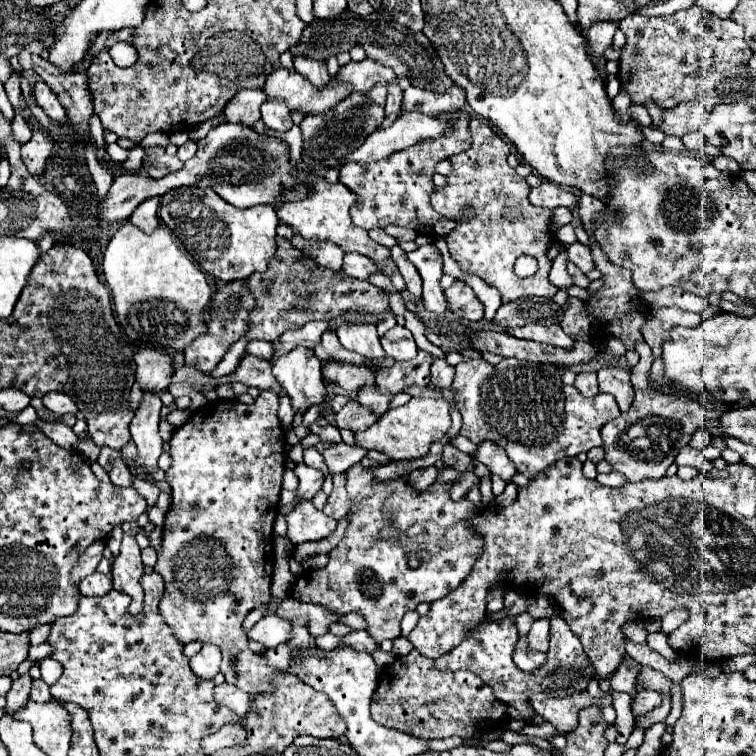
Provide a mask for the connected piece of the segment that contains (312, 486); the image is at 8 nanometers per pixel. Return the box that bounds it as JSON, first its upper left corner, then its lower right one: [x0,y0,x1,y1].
[294,464,324,500]

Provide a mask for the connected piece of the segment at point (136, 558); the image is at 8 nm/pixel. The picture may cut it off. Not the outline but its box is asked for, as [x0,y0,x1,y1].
[112,534,144,624]

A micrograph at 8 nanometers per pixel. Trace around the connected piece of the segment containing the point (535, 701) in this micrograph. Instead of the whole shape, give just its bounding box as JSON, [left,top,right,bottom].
[530,692,612,734]

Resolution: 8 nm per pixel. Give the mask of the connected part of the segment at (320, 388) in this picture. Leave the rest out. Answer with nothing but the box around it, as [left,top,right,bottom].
[272,346,326,412]

